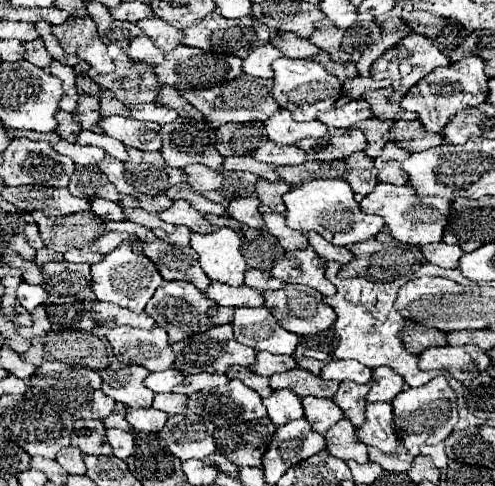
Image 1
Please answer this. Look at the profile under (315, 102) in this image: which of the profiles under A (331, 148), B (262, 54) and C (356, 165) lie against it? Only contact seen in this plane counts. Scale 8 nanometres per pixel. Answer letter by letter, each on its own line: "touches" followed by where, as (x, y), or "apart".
A: apart
B: touches (271, 67)
C: apart

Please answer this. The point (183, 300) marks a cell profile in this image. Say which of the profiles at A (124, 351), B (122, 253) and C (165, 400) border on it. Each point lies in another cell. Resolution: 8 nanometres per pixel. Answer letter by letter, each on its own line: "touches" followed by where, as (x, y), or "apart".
A: touches (166, 333)
B: touches (152, 296)
C: apart

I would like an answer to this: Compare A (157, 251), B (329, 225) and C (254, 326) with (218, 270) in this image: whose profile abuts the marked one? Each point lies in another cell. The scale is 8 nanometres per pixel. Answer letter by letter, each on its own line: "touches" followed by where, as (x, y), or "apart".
A: touches (199, 263)
B: apart
C: apart

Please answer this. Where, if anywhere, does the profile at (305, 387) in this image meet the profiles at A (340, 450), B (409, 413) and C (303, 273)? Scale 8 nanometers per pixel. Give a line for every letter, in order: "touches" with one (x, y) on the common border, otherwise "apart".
A: apart
B: apart
C: apart

